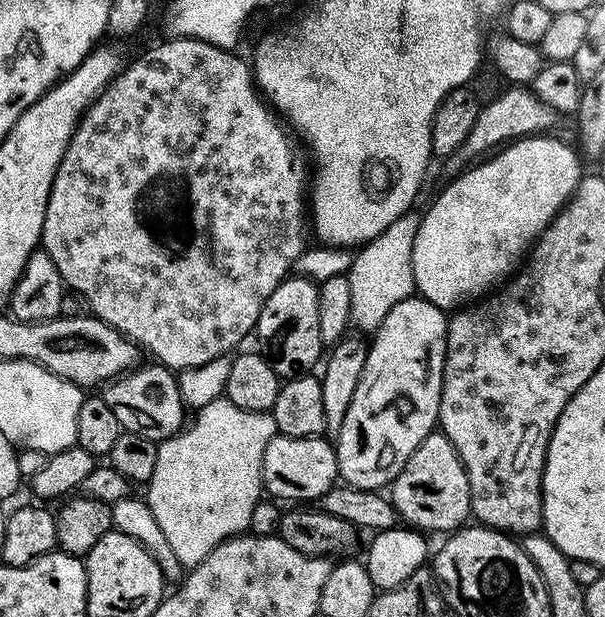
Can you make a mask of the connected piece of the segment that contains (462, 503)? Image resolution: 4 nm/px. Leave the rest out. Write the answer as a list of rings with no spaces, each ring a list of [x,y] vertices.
[[[441,430],[430,432],[408,457],[404,469],[388,487],[390,504],[398,510],[405,526],[423,533],[453,533],[471,518],[468,473],[448,437]]]

